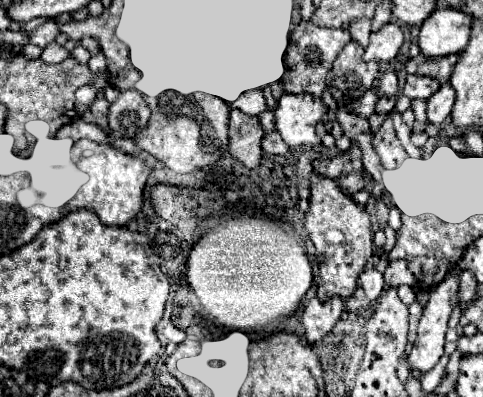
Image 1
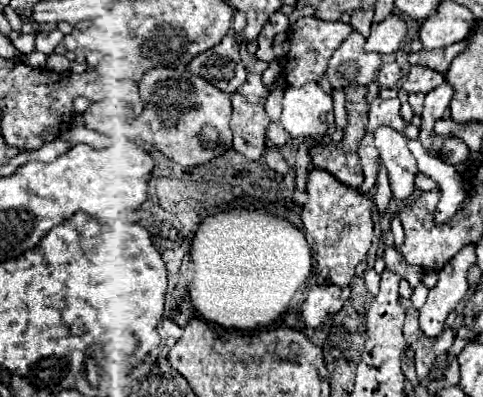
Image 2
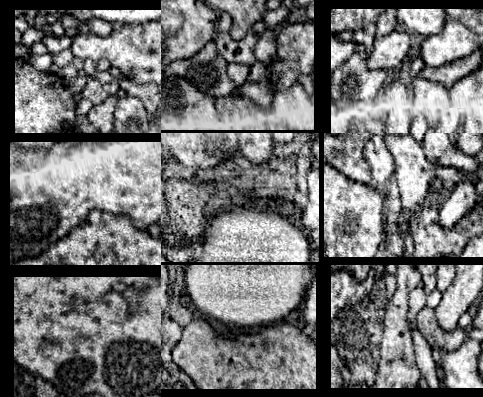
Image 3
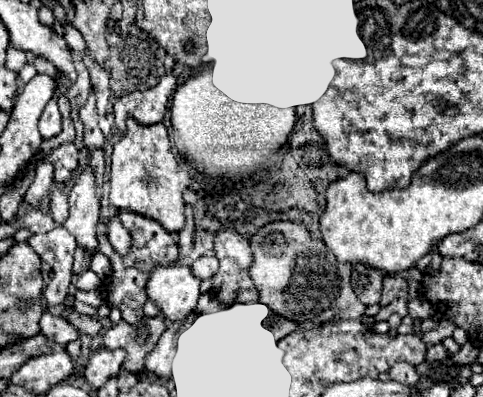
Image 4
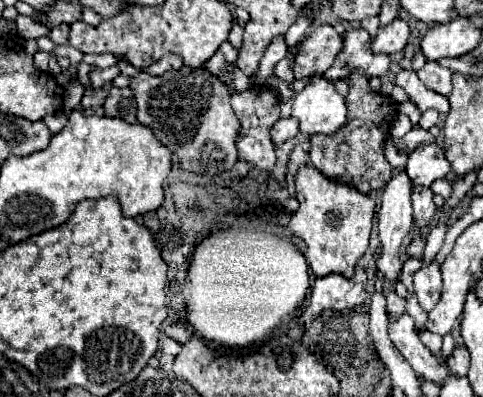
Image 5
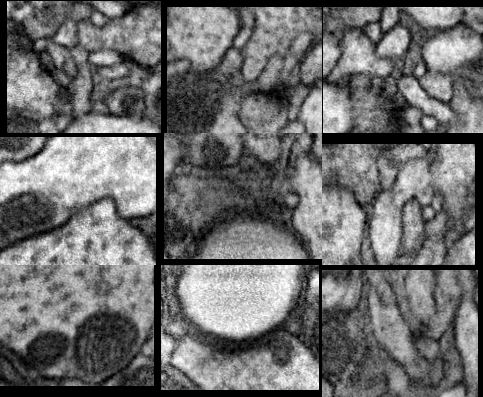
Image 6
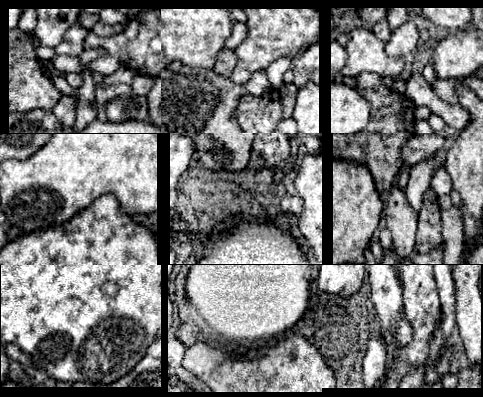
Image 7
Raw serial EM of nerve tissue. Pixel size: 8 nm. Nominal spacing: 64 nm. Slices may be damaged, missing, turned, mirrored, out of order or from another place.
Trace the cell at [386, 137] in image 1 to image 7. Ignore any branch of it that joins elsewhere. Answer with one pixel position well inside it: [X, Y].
[401, 220]

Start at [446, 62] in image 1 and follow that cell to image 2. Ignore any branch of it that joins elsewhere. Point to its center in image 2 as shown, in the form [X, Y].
[440, 60]

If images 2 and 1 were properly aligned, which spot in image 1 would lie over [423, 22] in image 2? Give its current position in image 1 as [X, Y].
[423, 29]

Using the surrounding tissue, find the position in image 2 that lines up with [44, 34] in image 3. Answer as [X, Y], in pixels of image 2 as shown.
[37, 31]

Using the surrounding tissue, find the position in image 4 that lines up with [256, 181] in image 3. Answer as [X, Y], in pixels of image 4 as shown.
[231, 212]

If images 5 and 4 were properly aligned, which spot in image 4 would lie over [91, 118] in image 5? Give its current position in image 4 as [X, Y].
[396, 270]

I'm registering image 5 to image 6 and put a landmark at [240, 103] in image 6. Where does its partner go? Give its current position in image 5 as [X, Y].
[235, 96]

